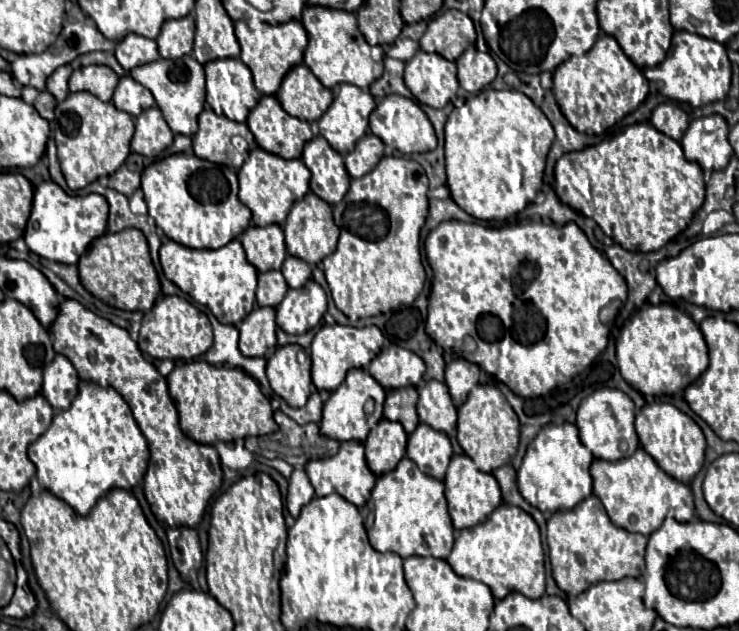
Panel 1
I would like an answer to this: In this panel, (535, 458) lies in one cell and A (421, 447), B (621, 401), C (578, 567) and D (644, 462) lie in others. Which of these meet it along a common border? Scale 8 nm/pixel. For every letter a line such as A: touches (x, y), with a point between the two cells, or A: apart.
A: apart
B: touches (582, 443)
C: touches (573, 507)
D: touches (591, 476)

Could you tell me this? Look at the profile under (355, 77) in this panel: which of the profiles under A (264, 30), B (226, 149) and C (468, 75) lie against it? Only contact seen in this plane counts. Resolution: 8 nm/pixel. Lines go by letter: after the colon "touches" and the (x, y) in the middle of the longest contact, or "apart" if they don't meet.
A: touches (307, 39)
B: apart
C: apart

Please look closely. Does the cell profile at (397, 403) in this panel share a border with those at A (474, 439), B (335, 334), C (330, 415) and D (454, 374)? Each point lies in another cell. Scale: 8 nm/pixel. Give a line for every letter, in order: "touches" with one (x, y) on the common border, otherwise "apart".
A: apart
B: apart
C: touches (384, 404)
D: apart

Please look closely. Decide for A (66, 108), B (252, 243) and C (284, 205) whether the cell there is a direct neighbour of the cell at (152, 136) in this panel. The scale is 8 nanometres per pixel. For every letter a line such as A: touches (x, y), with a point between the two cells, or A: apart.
A: touches (133, 135)
B: apart
C: apart

